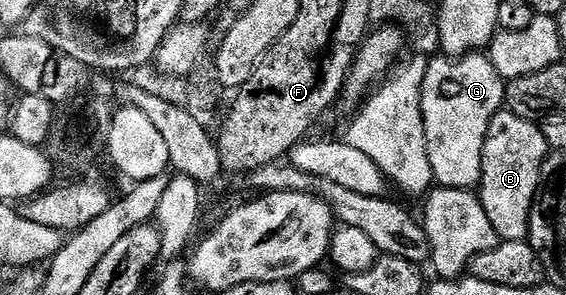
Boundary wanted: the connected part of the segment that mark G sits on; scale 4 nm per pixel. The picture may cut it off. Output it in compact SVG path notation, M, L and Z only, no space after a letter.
M471 53L457 57L437 57L426 63L422 82L422 120L428 149L428 161L432 165L434 182L439 187L455 187L461 191L477 188L482 182L482 150L488 133L488 125L497 111L503 110L507 80L496 73L489 54Z

